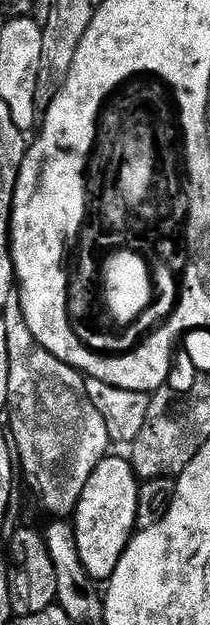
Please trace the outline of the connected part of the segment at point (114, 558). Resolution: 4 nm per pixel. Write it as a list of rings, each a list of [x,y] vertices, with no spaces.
[[[108,455],[101,459],[101,463],[97,463],[81,491],[75,507],[77,518],[79,517],[75,546],[92,582],[103,583],[111,578],[121,555],[127,550],[127,545],[136,532],[140,484],[140,478],[135,476],[135,468],[126,456]]]

